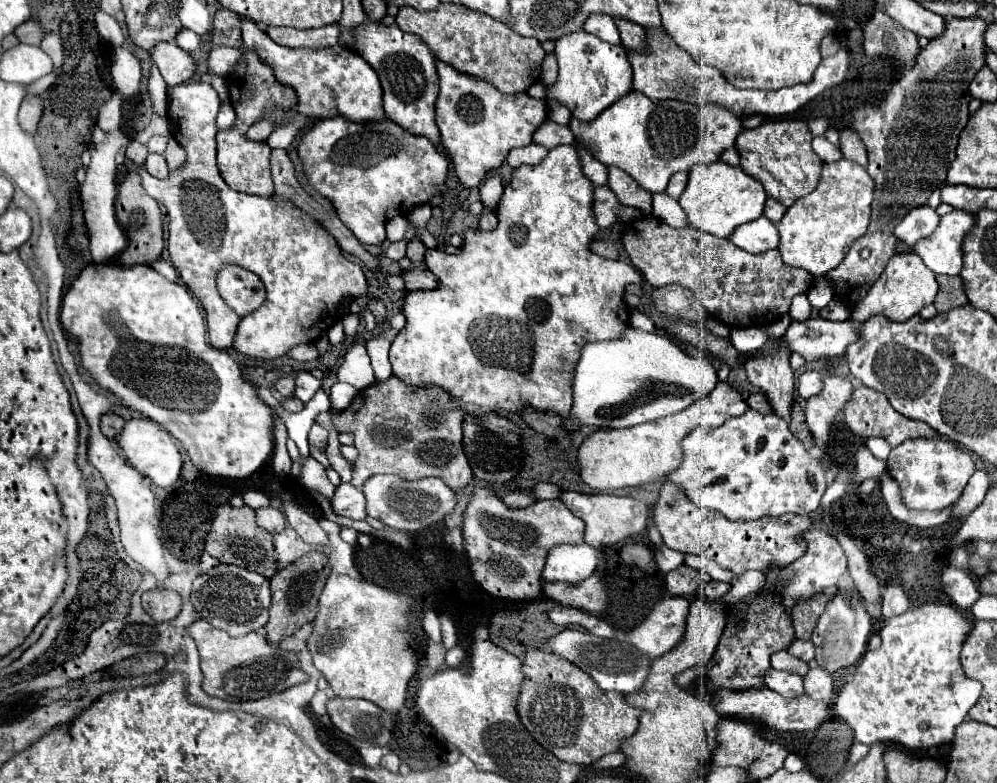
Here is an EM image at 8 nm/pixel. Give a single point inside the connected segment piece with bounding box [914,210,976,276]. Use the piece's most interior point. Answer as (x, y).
(942, 252)

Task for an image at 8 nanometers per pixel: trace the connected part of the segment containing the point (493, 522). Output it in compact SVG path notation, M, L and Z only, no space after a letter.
M492 490L474 492L462 524L464 546L476 582L492 596L524 600L540 596L546 554L556 544L582 544L584 522L576 518L560 500L534 502L528 508L512 510Z

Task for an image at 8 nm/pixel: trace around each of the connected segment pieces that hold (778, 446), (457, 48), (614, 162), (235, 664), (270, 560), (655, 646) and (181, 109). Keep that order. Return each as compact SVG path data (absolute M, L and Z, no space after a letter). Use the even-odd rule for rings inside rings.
M748 410L720 428L692 430L682 440L682 450L682 468L668 480L682 486L694 504L714 508L730 520L812 514L828 486L820 462L794 438L788 422L776 414L762 416Z
M440 4L438 8L428 12L404 6L400 8L396 22L402 30L422 38L438 60L454 66L462 74L492 84L504 94L526 92L532 84L538 82L540 66L546 56L540 42L536 38L520 36L504 22L492 20L490 16L478 14L476 10L470 10L460 4Z
M632 90L626 96L622 96L618 102L614 102L608 110L604 110L594 122L580 122L576 118L570 118L568 128L574 132L576 142L582 148L586 148L598 162L626 170L638 182L640 188L644 188L650 194L656 194L666 190L672 174L680 170L690 170L696 164L710 164L720 160L720 154L734 146L736 136L742 130L742 120L718 104L698 106L680 100L650 102L644 94Z
M196 620L194 624L188 626L188 632L198 644L200 666L204 672L202 688L208 694L218 696L222 700L230 702L258 700L276 692L284 692L308 680L308 674L300 668L298 656L294 652L286 652L270 644L262 634L248 632L244 636L234 638L226 630L218 630L206 620Z
M220 506L216 510L216 518L206 536L206 552L224 564L234 564L234 566L242 566L248 570L256 570L258 574L266 574L268 578L276 574L272 534L262 530L256 524L256 512L248 506L242 506L242 508Z
M666 596L650 616L630 632L630 642L650 660L670 652L684 636L690 602L682 596Z
M186 82L170 86L170 132L186 150L186 162L172 170L166 180L150 178L146 170L138 172L142 176L146 194L162 202L168 210L170 260L180 272L182 282L192 290L192 294L202 302L206 310L210 344L218 350L226 350L232 348L234 342L234 348L246 356L274 360L286 356L294 346L314 344L330 326L340 320L340 300L368 296L368 280L360 264L354 264L342 256L340 246L324 226L312 222L302 226L300 222L294 222L286 210L280 214L278 202L270 198L240 194L222 180L216 166L218 110L220 98L210 84ZM202 232L208 236L198 240L198 234ZM290 248L294 248L296 254L290 252ZM226 264L236 264L254 272L266 286L266 302L248 314L242 322L238 314L234 314L234 310L222 302L216 288L220 266ZM326 282L328 292L324 290Z

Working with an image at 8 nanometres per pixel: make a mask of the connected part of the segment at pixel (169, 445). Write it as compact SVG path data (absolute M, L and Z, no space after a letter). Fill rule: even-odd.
M134 418L128 420L122 434L116 438L120 450L124 452L126 460L140 470L144 476L150 476L150 480L156 486L172 486L180 478L182 470L182 454L176 438L158 422L148 420L148 418Z

